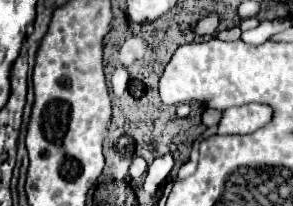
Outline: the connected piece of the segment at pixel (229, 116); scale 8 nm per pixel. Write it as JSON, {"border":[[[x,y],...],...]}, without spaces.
{"border":[[[264,104],[234,106],[222,112],[218,122],[218,134],[250,134],[272,118],[272,110]]]}

